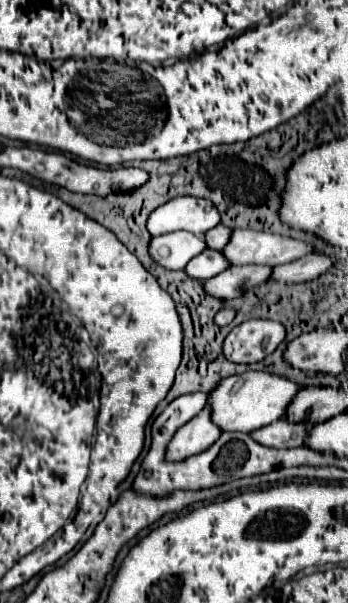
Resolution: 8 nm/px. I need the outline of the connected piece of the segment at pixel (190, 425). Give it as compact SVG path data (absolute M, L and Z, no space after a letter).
M203 408L191 422L187 422L179 432L175 432L171 442L167 444L165 458L169 462L187 460L189 456L207 450L219 438L219 434L219 428L211 422L211 412Z

